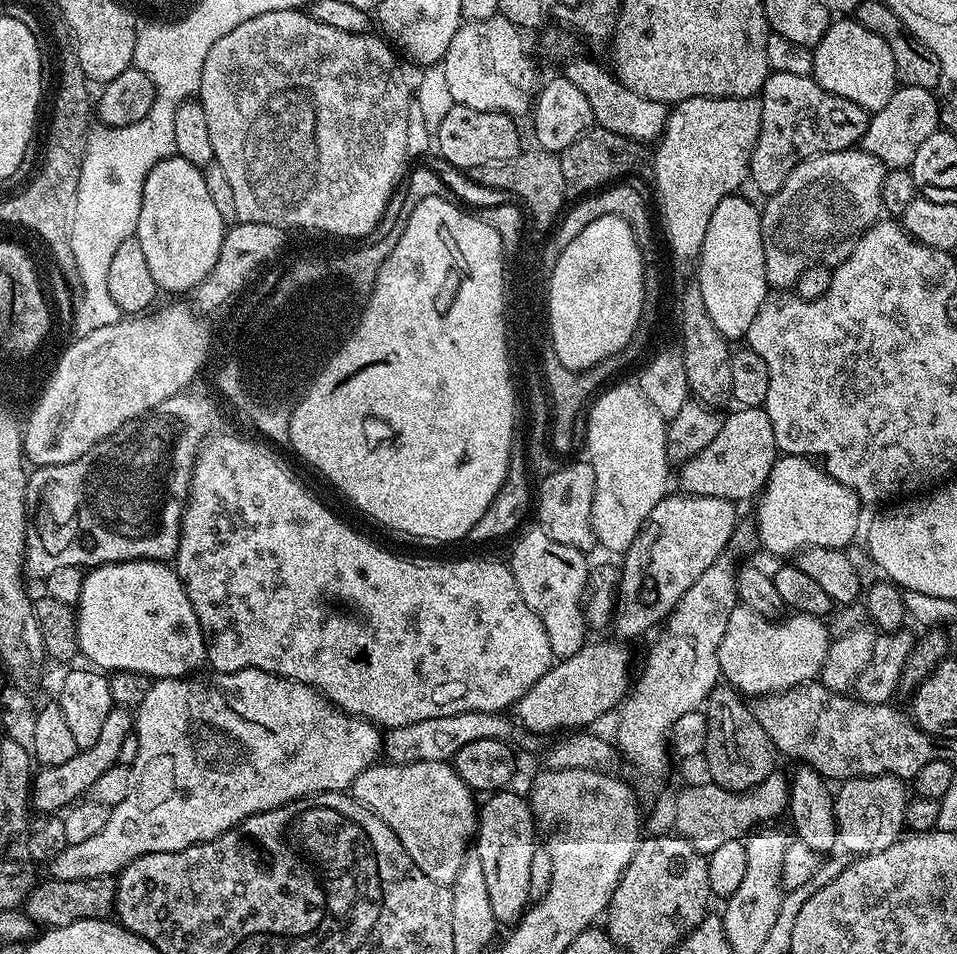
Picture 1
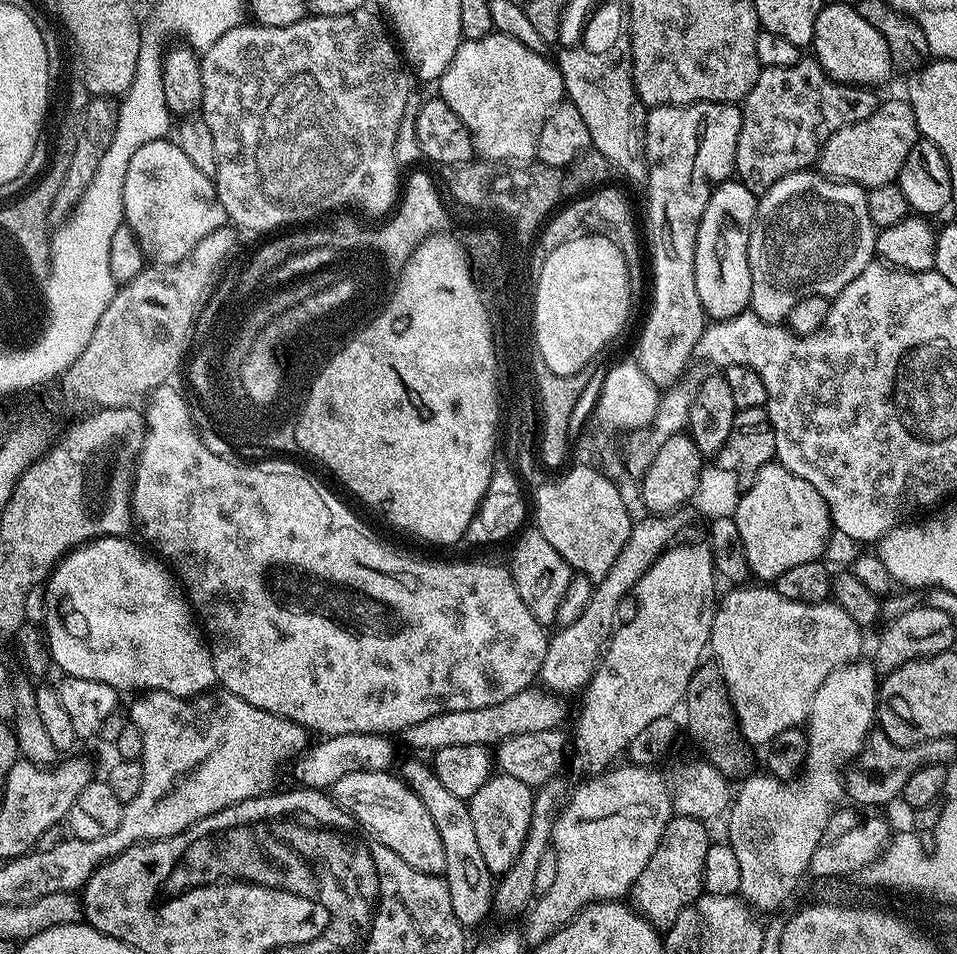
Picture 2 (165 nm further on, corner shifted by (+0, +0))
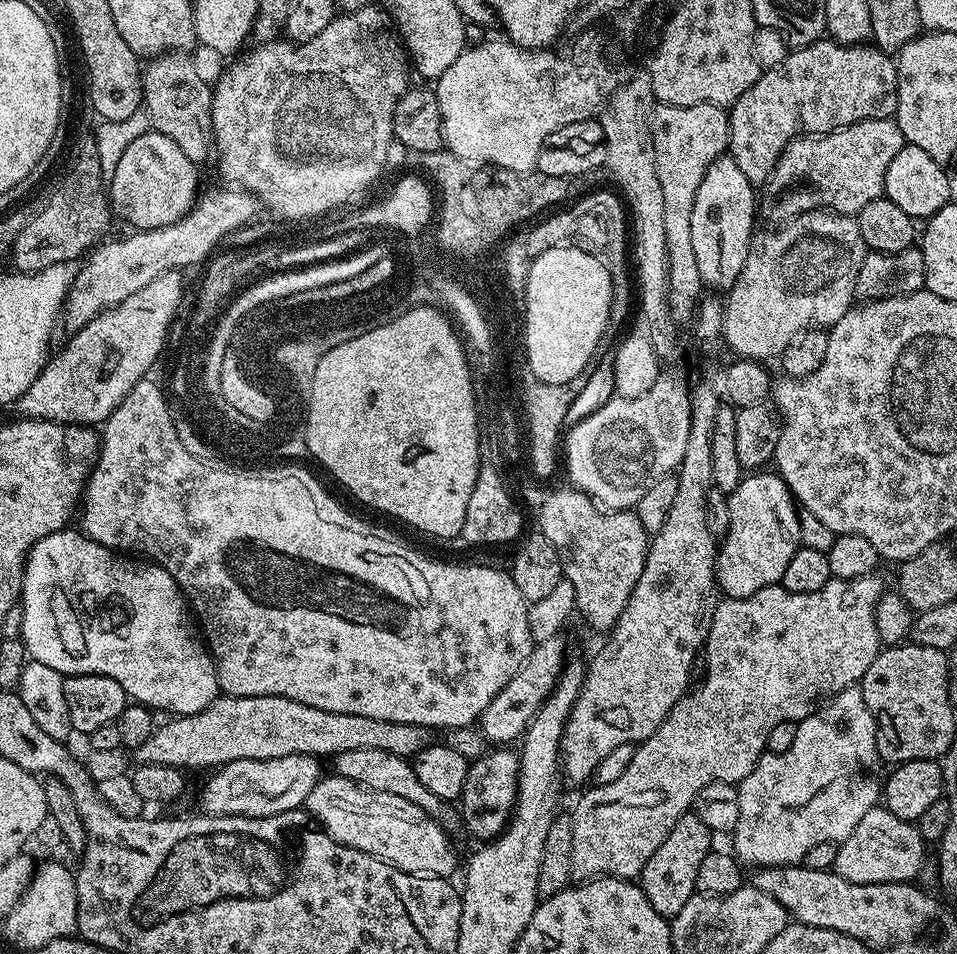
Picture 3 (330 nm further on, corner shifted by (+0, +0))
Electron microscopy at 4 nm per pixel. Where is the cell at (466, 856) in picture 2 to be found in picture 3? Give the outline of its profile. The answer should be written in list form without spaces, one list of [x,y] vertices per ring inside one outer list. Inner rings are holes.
[[[346,750],[346,754],[335,756],[334,764],[336,764],[335,775],[346,778],[361,788],[368,789],[369,792],[398,794],[398,798],[406,798],[406,802],[414,802],[414,806],[426,810],[426,814],[431,816],[445,832],[455,834],[456,831],[461,831],[462,817],[459,811],[449,801],[438,798],[438,794],[422,786],[418,774],[414,774],[414,766],[409,757],[390,754],[390,750]]]

